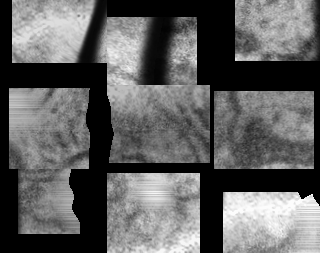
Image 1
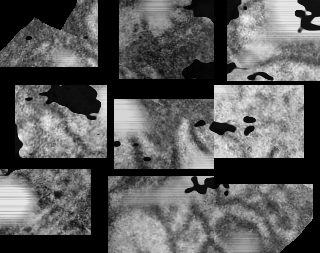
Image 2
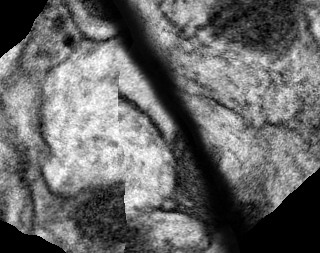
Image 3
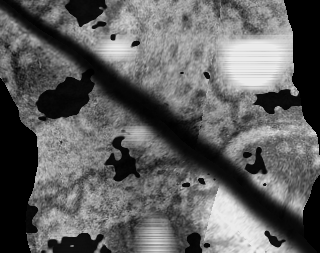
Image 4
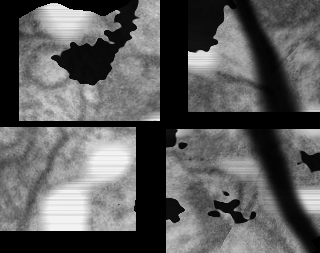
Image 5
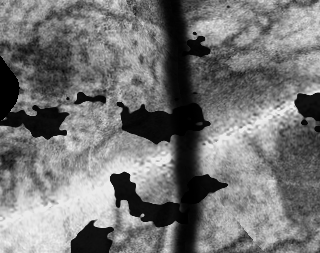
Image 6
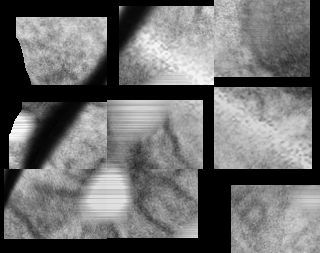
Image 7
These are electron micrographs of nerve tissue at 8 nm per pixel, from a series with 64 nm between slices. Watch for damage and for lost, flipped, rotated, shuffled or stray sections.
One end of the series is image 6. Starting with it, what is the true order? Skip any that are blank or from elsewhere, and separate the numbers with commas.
6, 2, 3, 4, 7, 5, 1

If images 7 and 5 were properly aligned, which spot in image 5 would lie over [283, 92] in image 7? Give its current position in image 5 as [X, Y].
[290, 30]

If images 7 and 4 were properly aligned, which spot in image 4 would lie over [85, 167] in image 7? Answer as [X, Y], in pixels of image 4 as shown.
[176, 63]

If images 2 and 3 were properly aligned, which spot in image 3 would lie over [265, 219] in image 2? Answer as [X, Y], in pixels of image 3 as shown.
[77, 23]

